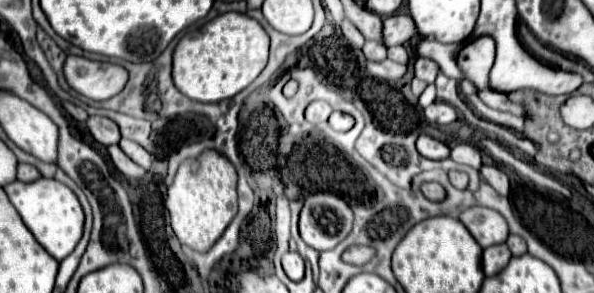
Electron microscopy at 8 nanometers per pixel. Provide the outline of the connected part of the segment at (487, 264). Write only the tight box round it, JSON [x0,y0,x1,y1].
[482,243,512,277]

